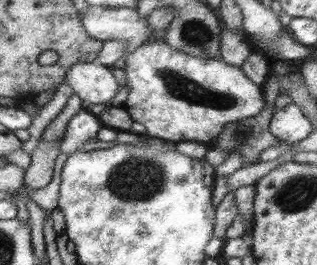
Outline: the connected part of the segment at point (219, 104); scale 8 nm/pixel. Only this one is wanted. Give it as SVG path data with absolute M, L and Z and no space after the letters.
M163 40L144 42L135 50L130 50L124 58L124 73L128 93L120 107L136 123L145 127L144 136L164 141L194 141L209 144L221 134L223 127L234 122L255 118L266 109L262 87L252 83L244 71L224 60L199 58L170 47Z

